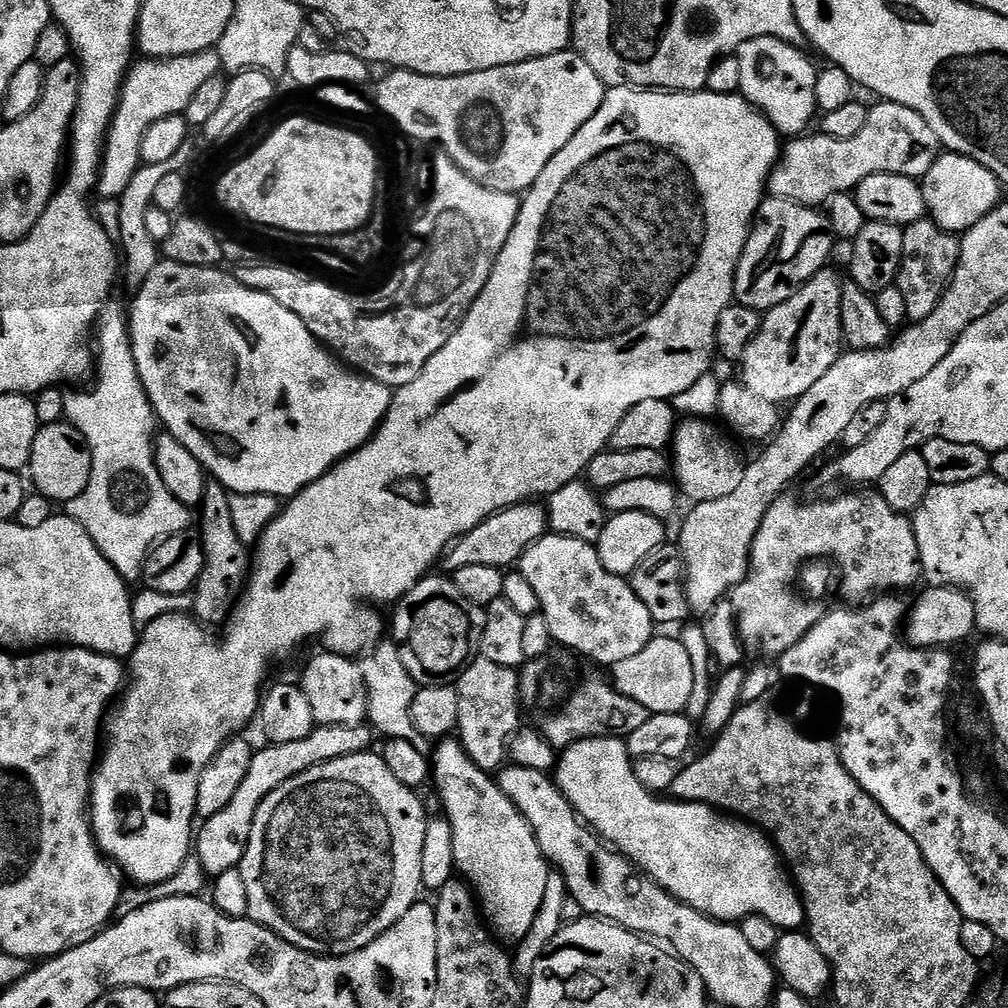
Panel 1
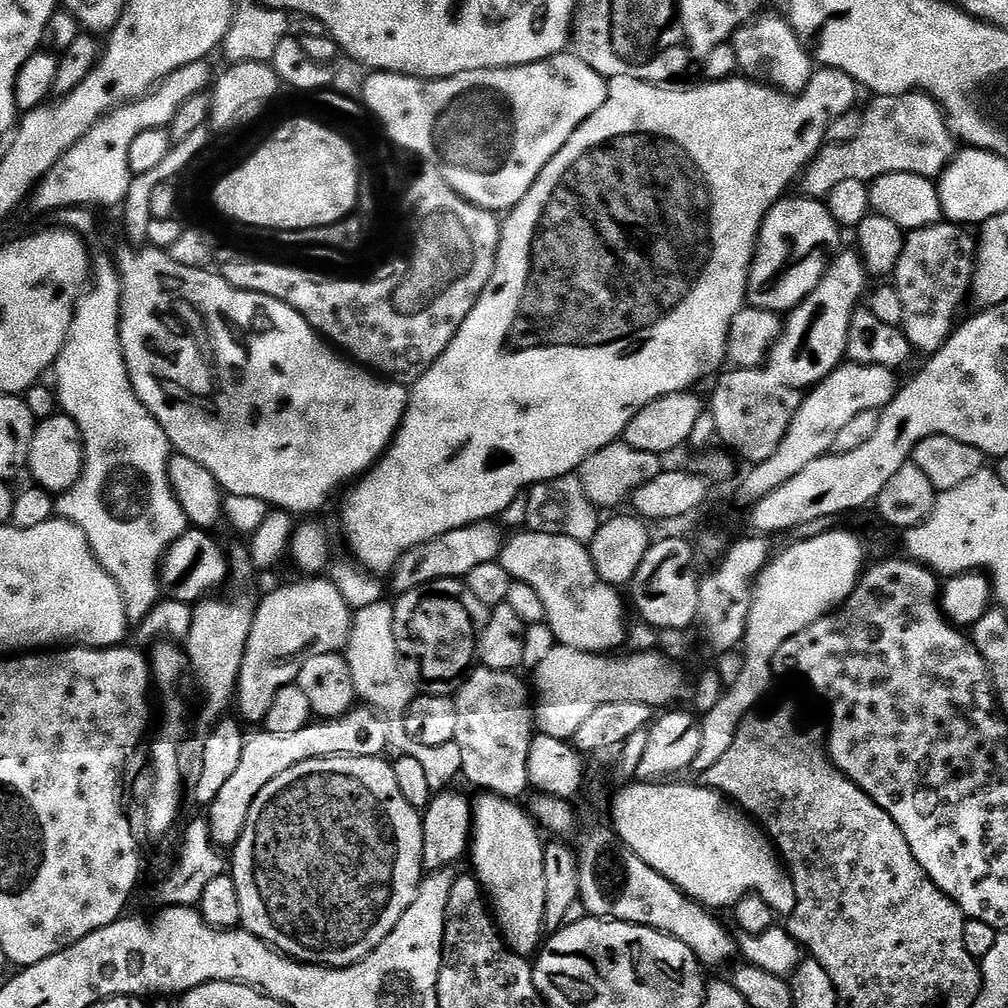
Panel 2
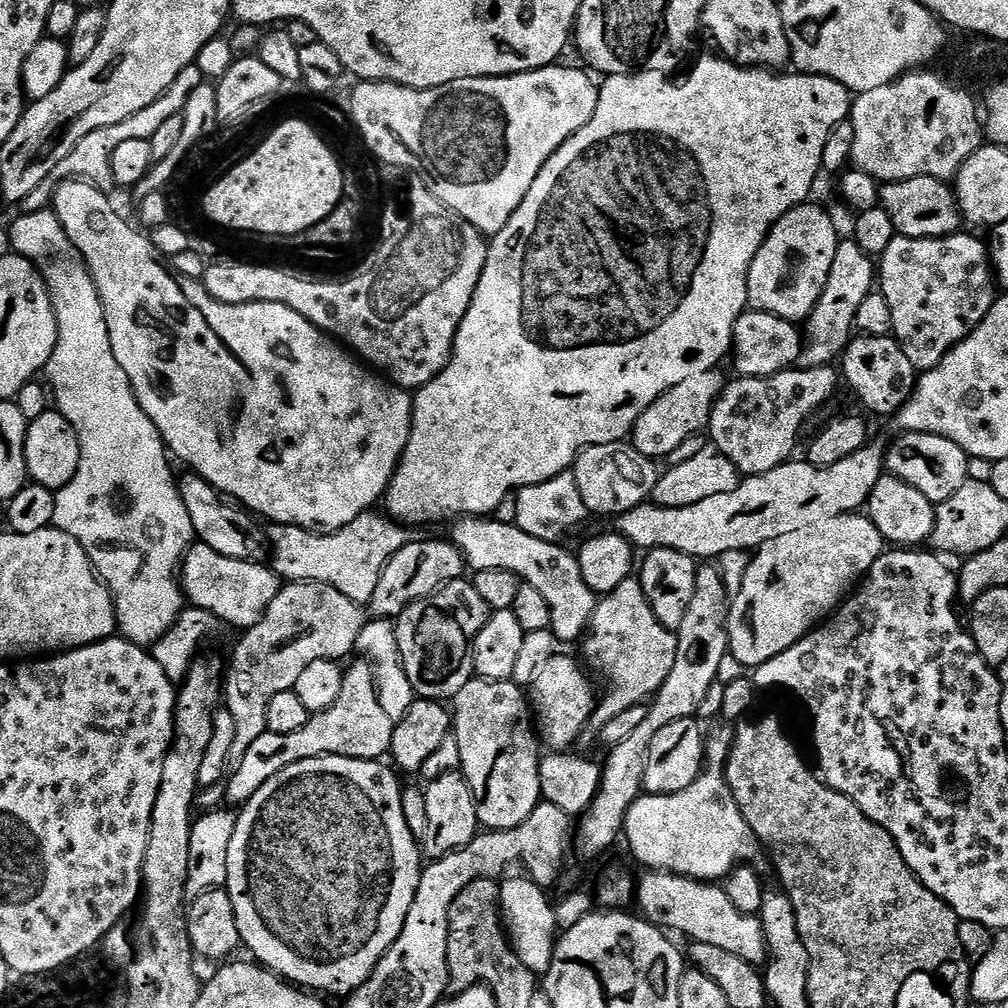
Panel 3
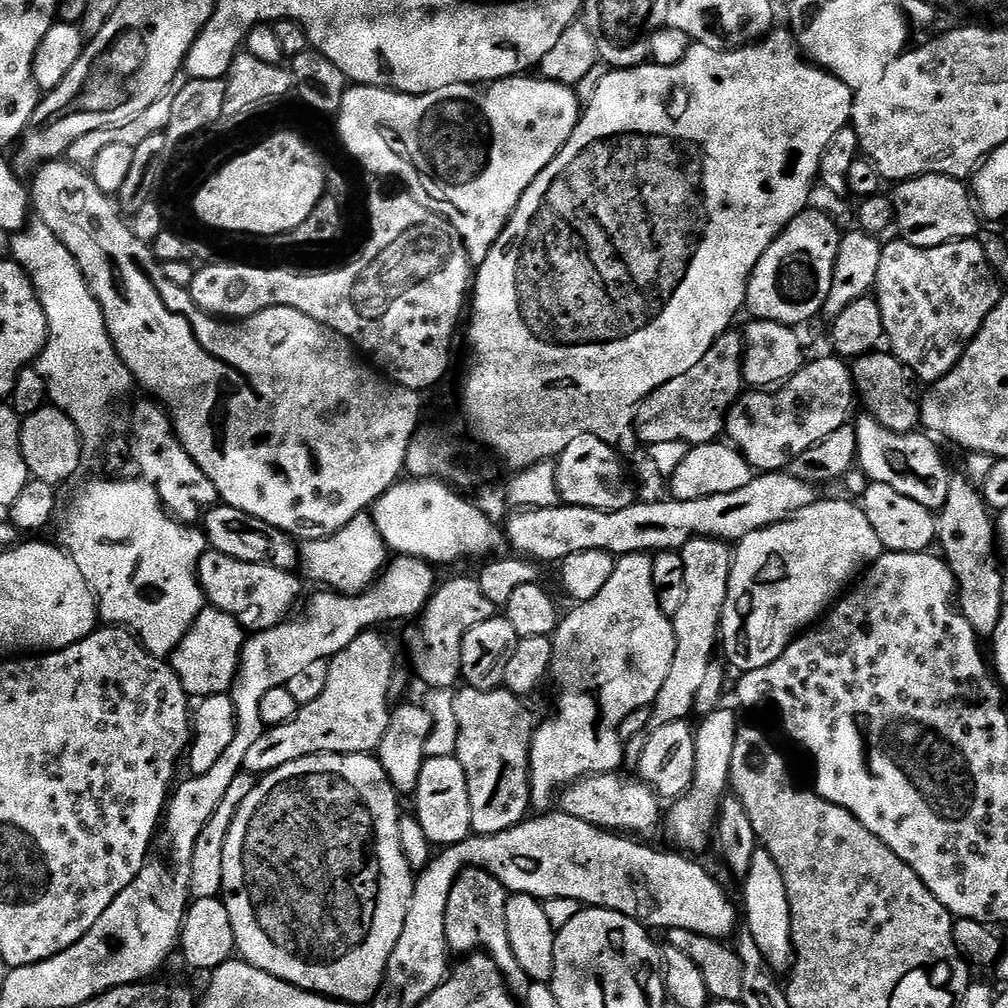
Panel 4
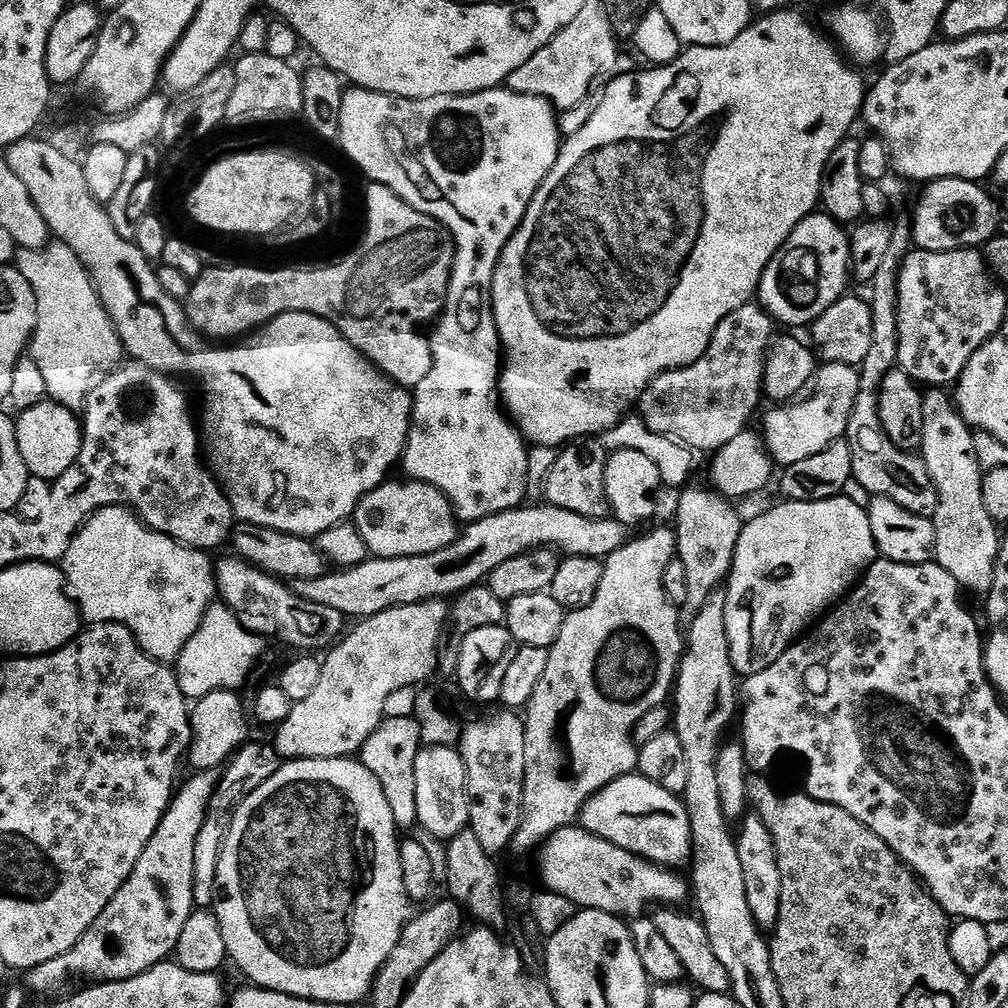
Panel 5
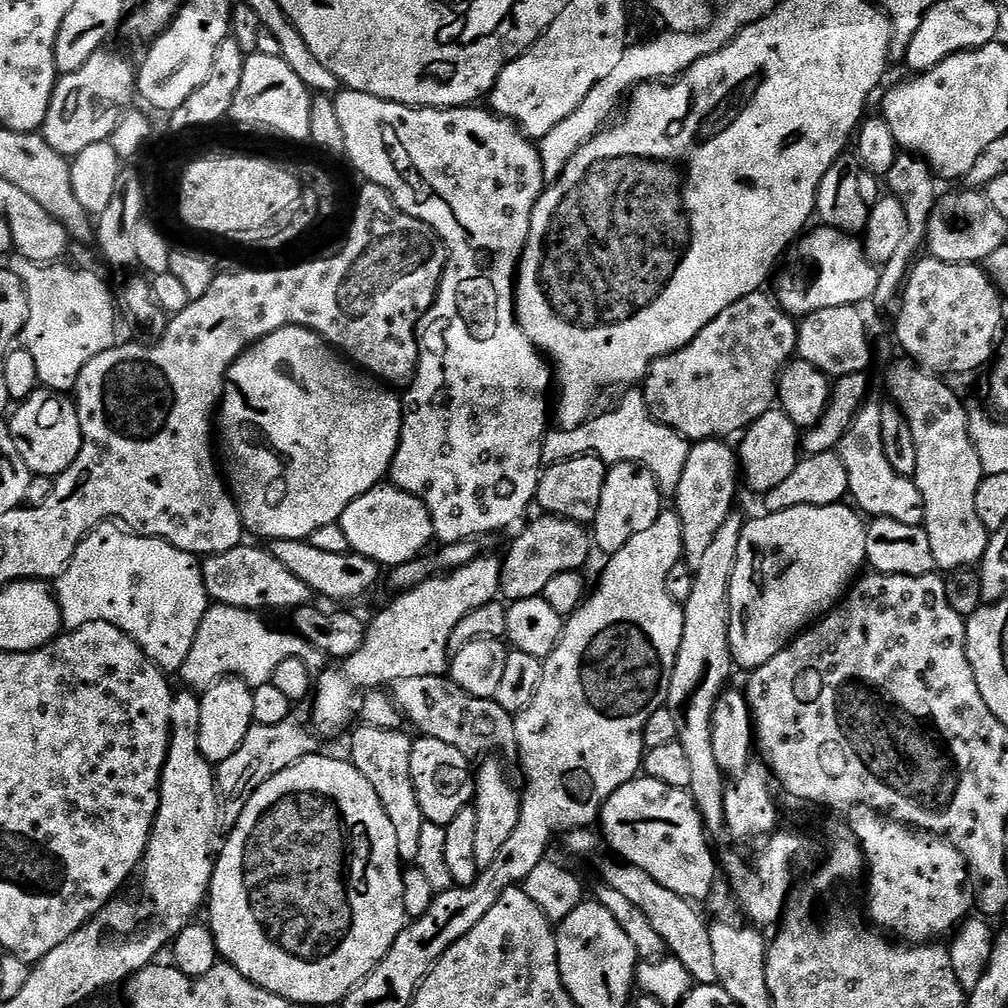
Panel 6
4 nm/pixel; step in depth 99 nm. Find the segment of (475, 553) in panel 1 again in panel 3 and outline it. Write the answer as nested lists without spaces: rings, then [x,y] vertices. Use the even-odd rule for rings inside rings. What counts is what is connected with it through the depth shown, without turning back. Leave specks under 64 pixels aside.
[[[451,539],[415,540],[404,544],[402,550],[395,552],[382,570],[378,590],[374,590],[374,598],[370,605],[373,617],[395,618],[402,610],[406,610],[406,606],[410,606],[410,602],[429,596],[444,584],[449,584],[451,580],[461,579],[465,575],[464,557]]]

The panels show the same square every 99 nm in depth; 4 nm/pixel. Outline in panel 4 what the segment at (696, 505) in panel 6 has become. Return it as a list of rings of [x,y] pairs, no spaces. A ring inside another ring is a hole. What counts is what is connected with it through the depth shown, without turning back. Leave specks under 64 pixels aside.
[[[696,536],[685,542],[679,549],[682,567],[686,569],[686,599],[678,614],[671,617],[676,645],[674,662],[670,662],[670,674],[658,690],[658,698],[650,705],[650,720],[661,728],[670,722],[688,720],[696,706],[696,695],[706,678],[706,670],[714,662],[720,640],[720,619],[726,606],[726,594],[730,590],[733,549],[723,540],[713,540],[711,536]]]

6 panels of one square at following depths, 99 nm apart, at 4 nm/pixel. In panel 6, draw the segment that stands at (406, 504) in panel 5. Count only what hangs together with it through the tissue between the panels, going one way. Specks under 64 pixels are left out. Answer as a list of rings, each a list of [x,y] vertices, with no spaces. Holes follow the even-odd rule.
[[[377,486],[371,488],[366,494],[354,498],[354,502],[350,502],[350,506],[346,506],[346,510],[340,515],[338,523],[342,534],[346,534],[346,542],[349,549],[359,554],[359,556],[370,558],[375,564],[381,566],[405,564],[406,562],[417,559],[423,553],[420,551],[428,543],[433,543],[432,519],[428,513],[428,507],[414,494],[403,492],[395,486],[384,487]]]

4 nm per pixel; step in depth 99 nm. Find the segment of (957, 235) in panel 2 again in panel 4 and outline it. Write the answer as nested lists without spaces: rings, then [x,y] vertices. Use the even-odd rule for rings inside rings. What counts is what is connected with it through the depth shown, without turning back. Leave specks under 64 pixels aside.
[[[893,238],[882,247],[882,262],[878,262],[878,278],[874,289],[874,298],[882,310],[887,347],[893,356],[897,356],[912,371],[917,381],[928,386],[935,384],[950,374],[950,370],[954,370],[978,330],[982,330],[982,322],[986,322],[986,318],[990,318],[990,310],[998,306],[1002,295],[1000,288],[1001,281],[976,238],[955,240],[929,248]]]

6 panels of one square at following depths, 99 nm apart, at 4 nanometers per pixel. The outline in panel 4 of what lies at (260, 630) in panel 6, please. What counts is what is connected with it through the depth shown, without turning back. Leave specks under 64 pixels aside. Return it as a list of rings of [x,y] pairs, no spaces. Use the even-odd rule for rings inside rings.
[[[211,606],[200,611],[186,638],[182,638],[170,657],[172,669],[178,674],[189,697],[219,696],[231,689],[236,669],[240,667],[240,652],[244,648],[245,639],[245,629],[235,616]]]

